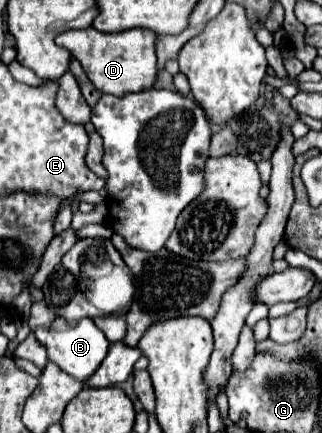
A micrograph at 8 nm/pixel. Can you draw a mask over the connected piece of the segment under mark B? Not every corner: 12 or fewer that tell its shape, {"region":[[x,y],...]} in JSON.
{"region":[[56,317],[32,335],[48,361],[82,383],[110,341],[92,319]]}

